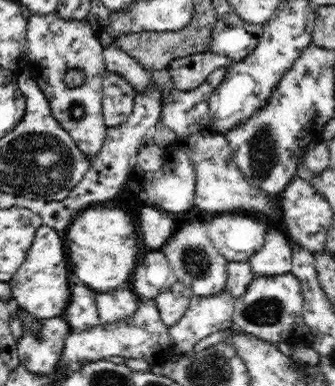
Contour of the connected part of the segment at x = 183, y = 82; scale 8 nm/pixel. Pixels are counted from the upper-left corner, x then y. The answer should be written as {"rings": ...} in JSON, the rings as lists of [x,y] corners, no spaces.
{"rings":[[[207,51],[177,58],[168,64],[167,70],[173,81],[173,88],[188,91],[201,86],[215,70],[226,69],[234,62],[232,58]]]}

